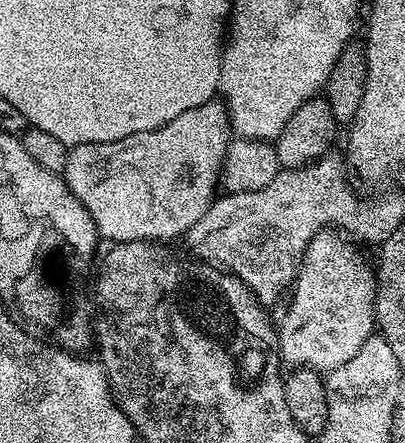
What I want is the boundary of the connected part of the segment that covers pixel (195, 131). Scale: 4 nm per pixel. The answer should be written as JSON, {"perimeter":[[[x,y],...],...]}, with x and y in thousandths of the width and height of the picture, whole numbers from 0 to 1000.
{"perimeter":[[[526,223],[479,242],[469,251],[449,251],[449,260],[440,260],[440,269],[420,269],[420,278],[410,278],[380,296],[351,296],[331,305],[311,305],[311,314],[291,314],[272,323],[202,323],[175,330],[168,341],[168,375],[160,377],[153,397],[165,409],[173,431],[202,458],[202,467],[212,467],[212,476],[222,476],[222,494],[232,494],[240,528],[254,542],[259,535],[267,549],[304,549],[309,544],[415,549],[422,535],[452,537],[469,521],[469,512],[479,512],[479,503],[489,503],[489,494],[499,494],[499,485],[509,485],[509,476],[533,451],[538,442],[533,424],[546,424],[553,361],[565,321],[575,316],[575,309],[573,282],[563,273],[560,237],[553,235],[551,226]]]}

